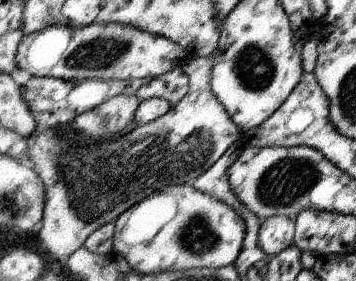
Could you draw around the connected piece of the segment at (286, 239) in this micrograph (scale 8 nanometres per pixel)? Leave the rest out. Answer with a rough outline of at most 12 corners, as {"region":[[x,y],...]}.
{"region":[[274,215],[261,224],[258,246],[277,255],[294,245],[294,220]]}

